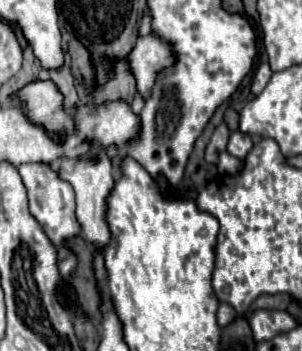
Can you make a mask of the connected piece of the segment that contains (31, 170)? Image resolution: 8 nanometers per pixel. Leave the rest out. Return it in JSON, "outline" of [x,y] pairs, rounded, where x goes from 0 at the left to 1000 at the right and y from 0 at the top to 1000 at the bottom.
{"outline":[[[79,464],[60,476],[60,493],[86,527],[93,573],[99,573],[99,607],[119,618],[119,630],[139,641],[152,670],[179,687],[185,704],[212,698],[219,675],[258,670],[265,641],[245,613],[245,538],[232,521],[205,516],[179,481],[152,464]]]}

